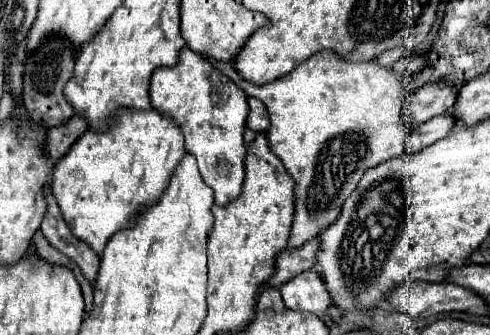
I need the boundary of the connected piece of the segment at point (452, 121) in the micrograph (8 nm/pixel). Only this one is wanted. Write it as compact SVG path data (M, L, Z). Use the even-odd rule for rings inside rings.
M443 113L431 121L425 121L423 125L415 127L407 135L407 153L417 153L417 151L433 145L435 141L443 139L455 125L459 125L459 121L451 113Z

